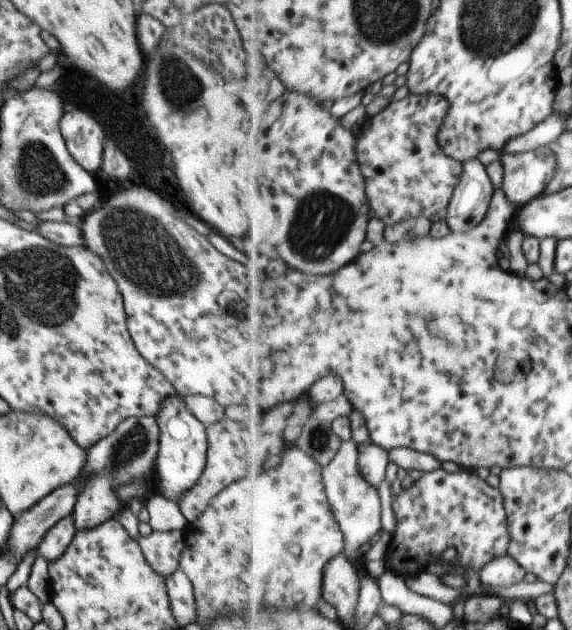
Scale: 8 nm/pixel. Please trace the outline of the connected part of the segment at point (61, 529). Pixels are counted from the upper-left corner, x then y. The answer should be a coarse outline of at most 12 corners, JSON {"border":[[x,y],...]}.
{"border":[[71,516],[58,520],[36,554],[47,562],[62,556],[75,530]]}

